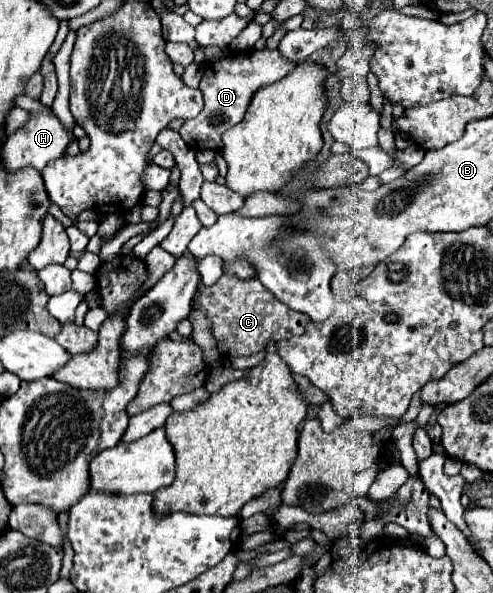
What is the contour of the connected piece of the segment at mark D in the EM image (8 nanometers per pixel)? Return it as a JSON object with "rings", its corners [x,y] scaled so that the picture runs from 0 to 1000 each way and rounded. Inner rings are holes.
{"rings":[[[509,83],[505,93],[460,93],[440,103],[420,103],[408,110],[408,137],[404,137],[404,153],[412,157],[416,180],[412,187],[396,197],[371,207],[363,218],[367,234],[391,251],[391,255],[412,255],[412,251],[448,251],[448,228],[469,218],[473,211],[489,207],[497,197],[497,187],[513,167],[513,160],[550,143],[570,137],[582,123],[598,116],[598,103],[582,103],[570,96],[566,83],[533,83],[517,86]]]}

